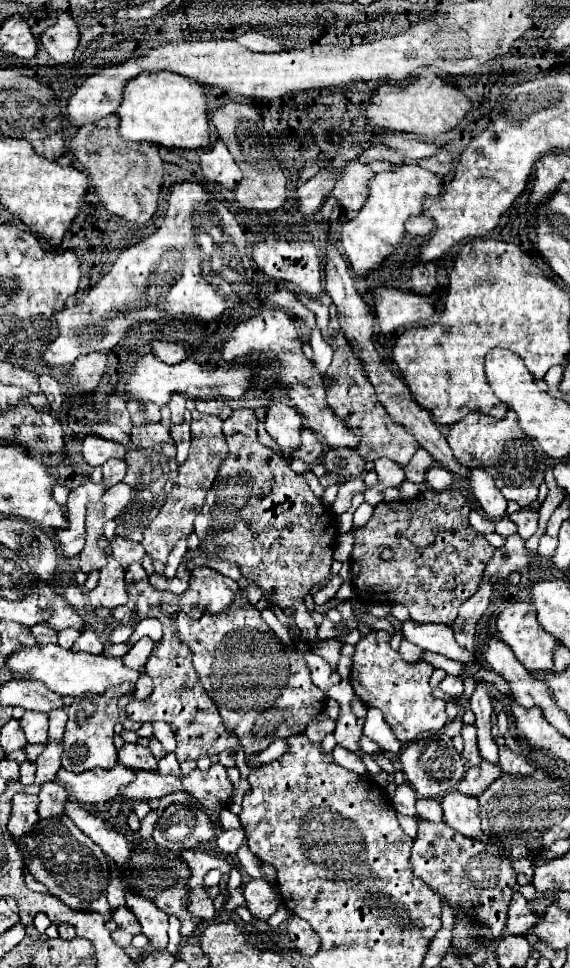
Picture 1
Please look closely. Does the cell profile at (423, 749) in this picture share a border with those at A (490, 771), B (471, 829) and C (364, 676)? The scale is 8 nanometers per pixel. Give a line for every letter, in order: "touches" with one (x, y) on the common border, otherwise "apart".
A: touches (461, 779)
B: touches (447, 793)
C: touches (417, 740)

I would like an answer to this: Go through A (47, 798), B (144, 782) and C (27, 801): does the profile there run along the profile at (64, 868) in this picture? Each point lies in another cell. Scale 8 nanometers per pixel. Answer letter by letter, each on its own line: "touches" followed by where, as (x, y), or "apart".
A: touches (53, 817)
B: apart
C: touches (28, 833)

